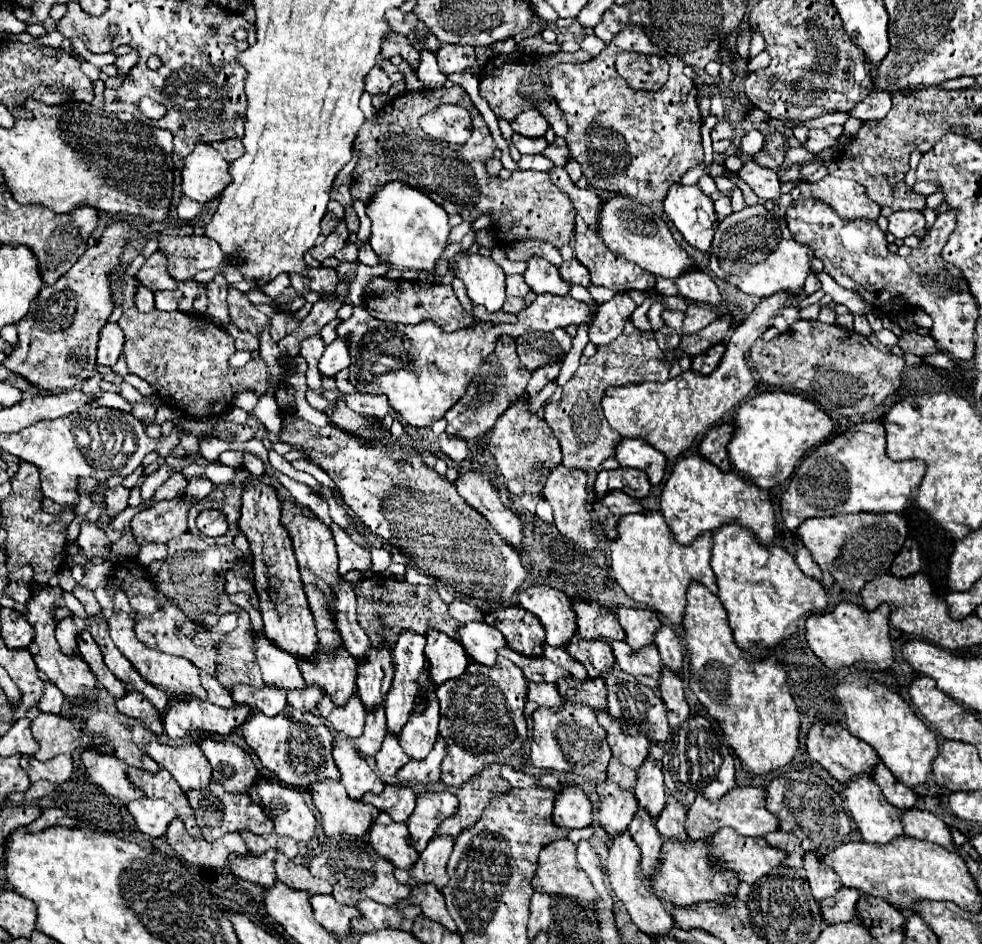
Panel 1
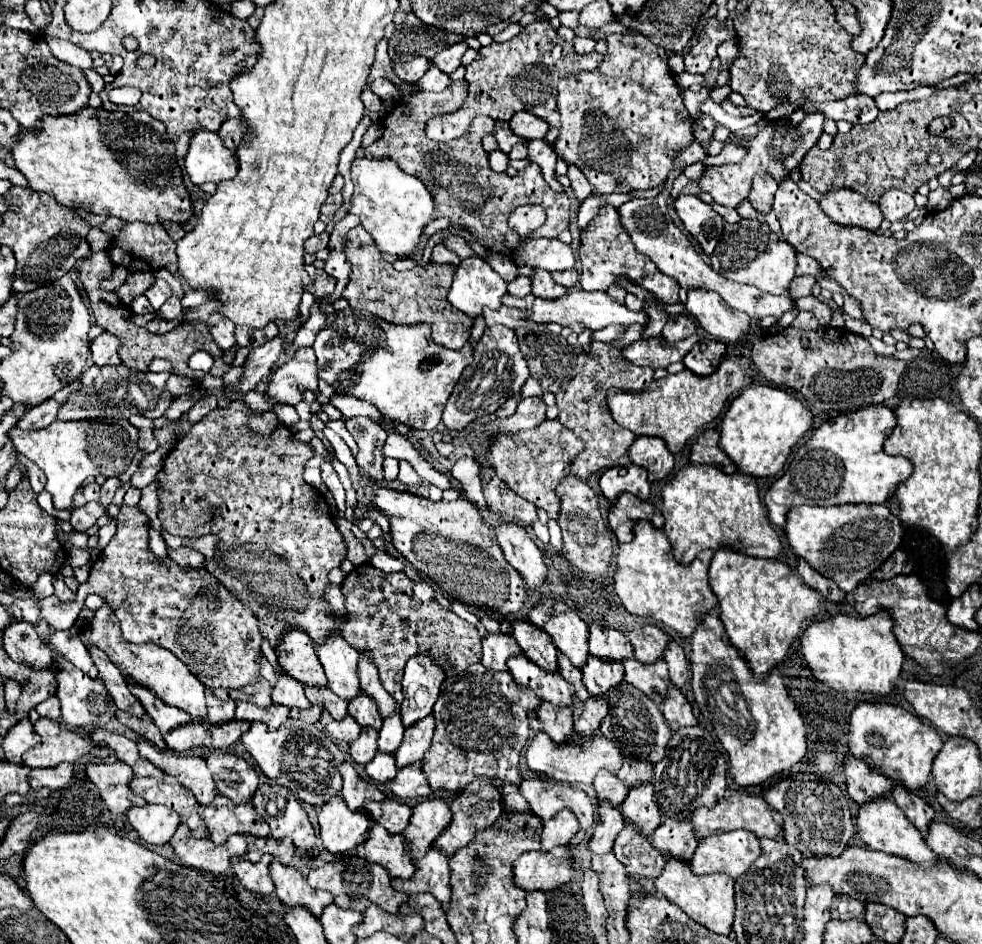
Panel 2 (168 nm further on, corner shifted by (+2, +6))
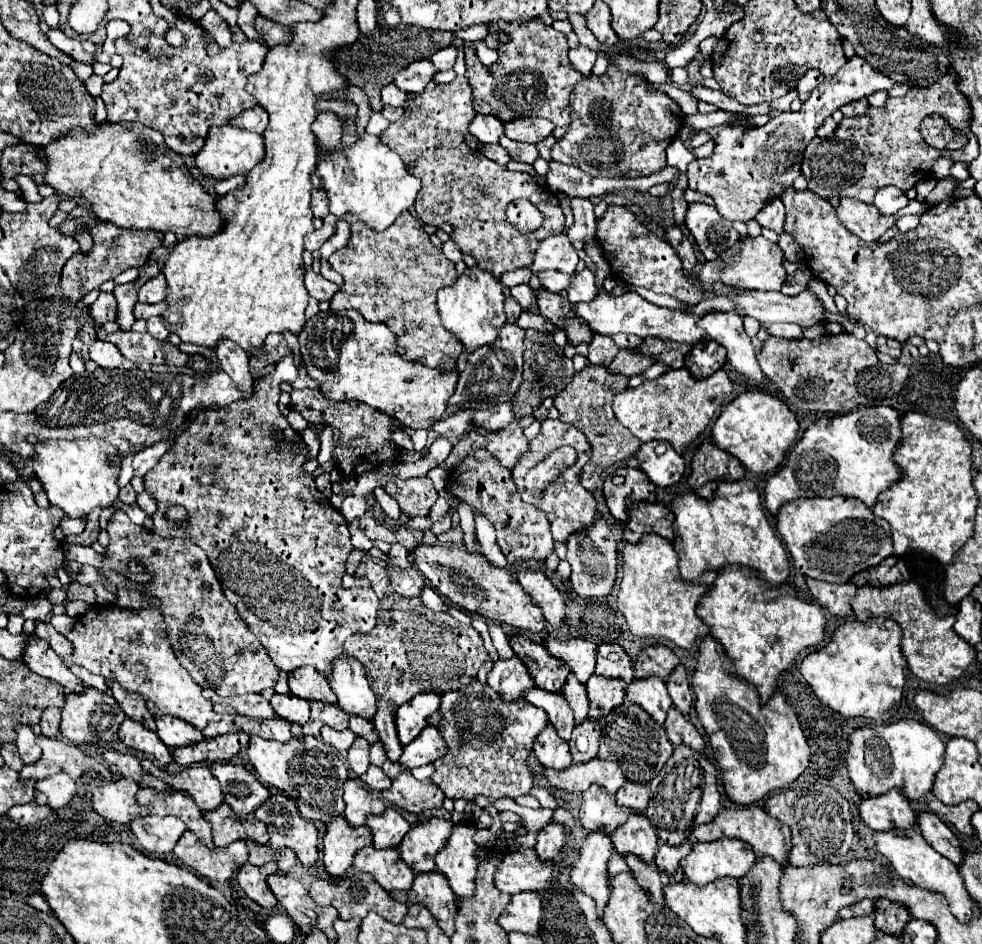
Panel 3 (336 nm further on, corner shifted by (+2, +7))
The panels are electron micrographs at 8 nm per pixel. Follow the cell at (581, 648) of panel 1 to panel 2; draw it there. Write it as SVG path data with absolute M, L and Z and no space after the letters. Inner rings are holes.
M589 656L589 662L583 666L583 684L591 696L605 696L611 688L619 686L623 680L623 664L605 666L597 658Z

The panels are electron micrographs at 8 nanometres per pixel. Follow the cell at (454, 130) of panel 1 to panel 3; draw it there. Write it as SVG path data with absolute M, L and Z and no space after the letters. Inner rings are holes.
M541 19L533 21L493 21L489 23L489 35L485 37L487 47L497 49L499 59L493 65L483 65L475 51L465 49L467 79L473 89L473 107L477 113L489 113L499 117L503 123L519 117L545 117L557 127L569 125L569 97L573 87L581 81L581 73L567 59L567 37L553 27L547 27ZM499 33L507 33L509 41L501 43Z

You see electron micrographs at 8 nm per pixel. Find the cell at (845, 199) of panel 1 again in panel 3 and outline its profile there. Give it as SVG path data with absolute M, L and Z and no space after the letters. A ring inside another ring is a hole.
M845 197L837 207L839 221L863 241L877 241L889 227L895 225L895 217L885 217L875 205Z

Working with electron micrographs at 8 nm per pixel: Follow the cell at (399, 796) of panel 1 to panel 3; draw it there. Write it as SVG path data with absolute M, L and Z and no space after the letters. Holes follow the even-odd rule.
M387 807L385 813L367 817L367 825L373 833L373 847L385 849L385 847L397 847L405 833L411 829L411 825L403 819L399 811L393 807Z

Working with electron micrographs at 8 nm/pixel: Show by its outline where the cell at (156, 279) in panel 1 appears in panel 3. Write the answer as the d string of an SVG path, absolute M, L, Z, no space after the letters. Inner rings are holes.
M101 293L99 299L91 305L91 313L95 317L95 321L99 323L107 323L107 321L115 321L117 319L117 299L113 293Z

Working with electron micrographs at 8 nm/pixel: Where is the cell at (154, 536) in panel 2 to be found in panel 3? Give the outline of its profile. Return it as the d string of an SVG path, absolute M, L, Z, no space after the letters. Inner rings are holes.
M118 499L112 505L116 510L123 510L133 523L137 525L143 525L147 515L141 508L137 505L137 510L134 510L134 506L122 503Z

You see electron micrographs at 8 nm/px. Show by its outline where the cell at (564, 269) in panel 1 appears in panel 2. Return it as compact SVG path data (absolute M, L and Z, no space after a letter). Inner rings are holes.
M565 270L561 274L551 274L553 280L565 288L573 288L577 286L577 270Z

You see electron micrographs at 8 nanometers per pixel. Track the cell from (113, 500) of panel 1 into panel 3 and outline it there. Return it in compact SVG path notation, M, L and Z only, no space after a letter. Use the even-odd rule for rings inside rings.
M63 517L61 529L63 529L65 535L81 535L85 531L85 517L79 517L79 519Z

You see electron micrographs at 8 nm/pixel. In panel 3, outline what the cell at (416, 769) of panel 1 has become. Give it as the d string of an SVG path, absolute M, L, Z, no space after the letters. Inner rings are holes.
M401 771L395 779L391 789L383 791L383 799L411 811L421 813L425 809L441 807L443 805L443 791L429 779L417 781L411 771Z

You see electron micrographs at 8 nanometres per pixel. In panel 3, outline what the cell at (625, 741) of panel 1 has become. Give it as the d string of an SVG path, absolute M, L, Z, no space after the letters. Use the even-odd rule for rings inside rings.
M625 781L625 785L615 793L615 799L619 805L629 807L635 813L643 813L647 807L647 801L651 797L649 785L639 781Z

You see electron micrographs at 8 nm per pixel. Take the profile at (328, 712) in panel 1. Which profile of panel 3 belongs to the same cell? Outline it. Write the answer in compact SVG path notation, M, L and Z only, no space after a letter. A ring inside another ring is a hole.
M325 725L321 729L321 739L329 745L333 745L335 749L339 751L347 751L351 747L351 743L355 741L355 733L351 729L343 729L343 731L335 731L335 729L329 729L329 725Z

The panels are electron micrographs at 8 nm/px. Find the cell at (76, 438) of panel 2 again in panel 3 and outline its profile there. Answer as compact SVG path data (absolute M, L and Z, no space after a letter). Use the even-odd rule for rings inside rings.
M89 435L85 439L49 439L39 441L27 437L33 443L33 469L37 479L43 483L49 503L61 507L69 517L81 517L93 507L109 507L119 493L117 477L121 473L121 459L117 457L119 449L107 443L101 437Z

